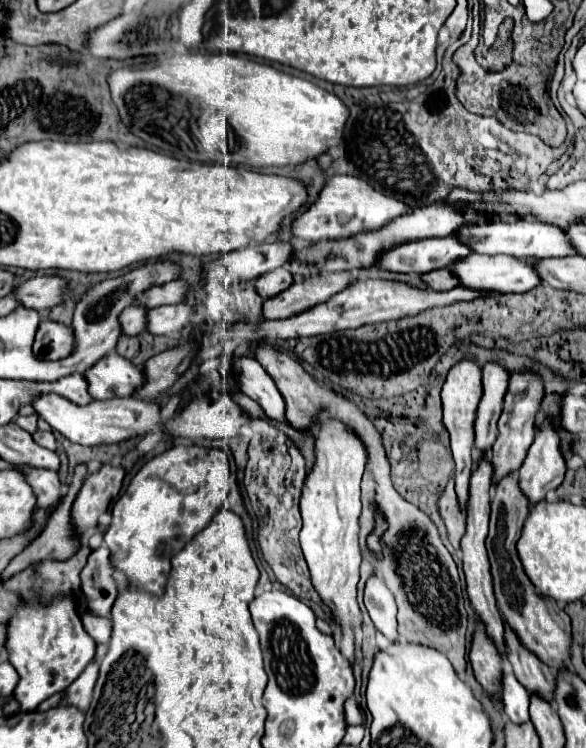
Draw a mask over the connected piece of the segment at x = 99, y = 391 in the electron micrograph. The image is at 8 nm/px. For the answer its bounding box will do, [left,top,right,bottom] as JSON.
[83,352,143,400]

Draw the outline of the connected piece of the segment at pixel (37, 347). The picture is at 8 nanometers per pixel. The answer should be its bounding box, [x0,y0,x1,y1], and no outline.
[33,320,73,360]

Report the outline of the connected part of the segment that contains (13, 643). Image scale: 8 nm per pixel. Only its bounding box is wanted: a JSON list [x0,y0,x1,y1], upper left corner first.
[7,594,95,712]

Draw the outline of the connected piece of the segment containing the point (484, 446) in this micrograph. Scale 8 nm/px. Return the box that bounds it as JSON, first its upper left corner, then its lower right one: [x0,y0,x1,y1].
[475,362,509,456]

